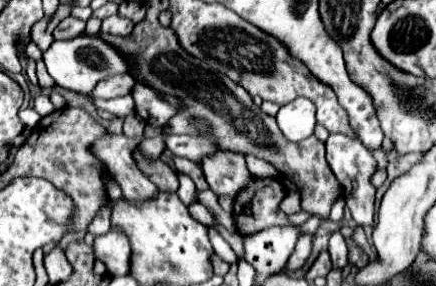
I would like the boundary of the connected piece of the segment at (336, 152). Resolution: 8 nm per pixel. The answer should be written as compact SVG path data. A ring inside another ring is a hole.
M331 134L327 138L327 162L333 170L333 174L337 176L337 180L343 186L345 192L345 200L347 200L347 208L351 210L353 220L361 226L361 224L373 224L373 206L375 206L375 186L371 184L371 176L377 172L377 160L373 158L373 154L365 148L365 144L357 138L351 138L347 134Z

